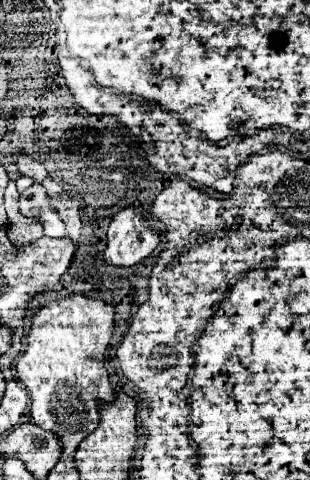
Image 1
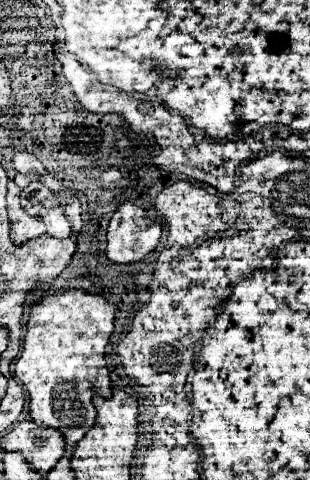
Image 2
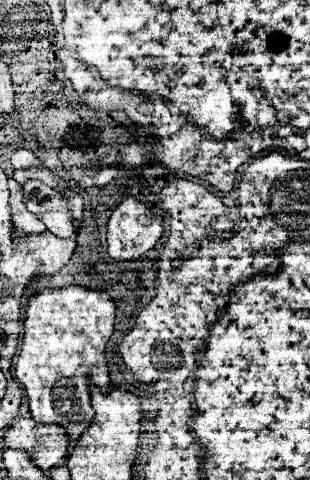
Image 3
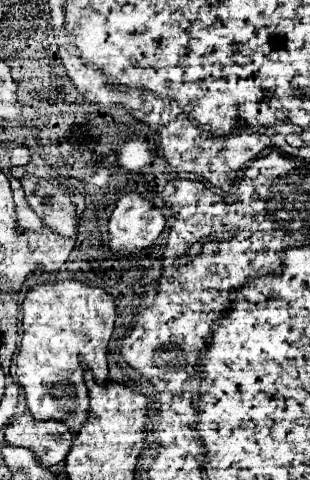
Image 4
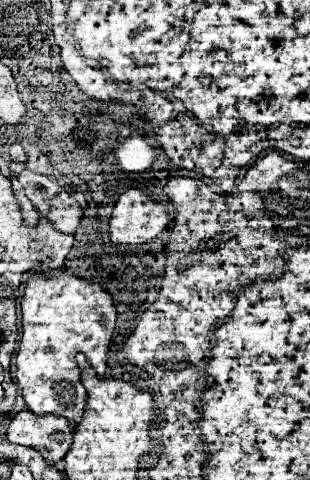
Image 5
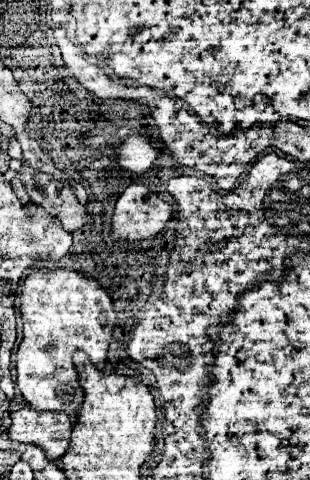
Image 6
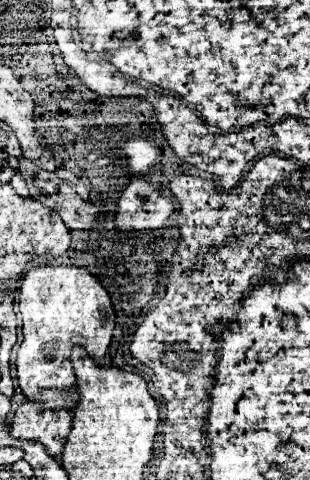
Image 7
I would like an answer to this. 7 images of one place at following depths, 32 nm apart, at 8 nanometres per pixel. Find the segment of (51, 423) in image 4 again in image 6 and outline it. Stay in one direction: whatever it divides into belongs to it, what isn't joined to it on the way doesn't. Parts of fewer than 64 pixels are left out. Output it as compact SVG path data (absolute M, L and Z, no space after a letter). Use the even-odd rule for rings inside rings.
M30 406L12 414L8 438L14 442L36 444L44 450L48 460L56 462L64 456L70 444L72 420L66 414L36 412Z

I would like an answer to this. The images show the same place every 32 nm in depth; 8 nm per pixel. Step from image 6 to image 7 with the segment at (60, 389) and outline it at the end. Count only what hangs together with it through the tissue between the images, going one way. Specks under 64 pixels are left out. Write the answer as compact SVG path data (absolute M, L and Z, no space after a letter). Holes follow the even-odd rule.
M34 266L24 276L13 307L24 322L24 342L18 348L16 358L18 388L40 408L72 410L78 404L78 388L76 374L70 364L70 352L74 346L82 346L96 362L106 356L106 344L110 344L116 324L116 311L110 294L84 268ZM102 322L106 324L106 332L94 332Z

